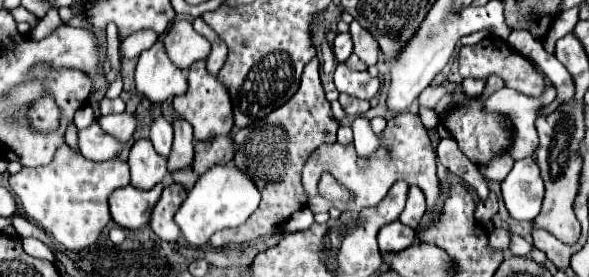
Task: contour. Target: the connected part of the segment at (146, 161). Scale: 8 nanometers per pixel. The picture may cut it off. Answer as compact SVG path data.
M137 140L129 152L131 186L139 190L149 190L163 182L167 174L167 160L163 160L149 140Z

